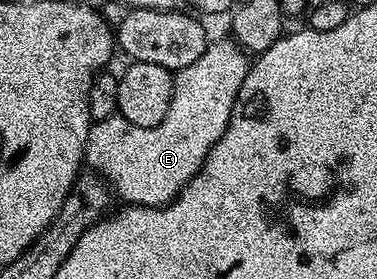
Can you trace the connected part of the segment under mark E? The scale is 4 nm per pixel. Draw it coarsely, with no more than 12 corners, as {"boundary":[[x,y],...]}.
{"boundary":[[231,38],[175,72],[158,125],[95,120],[84,163],[166,206],[226,133],[249,66]]}

